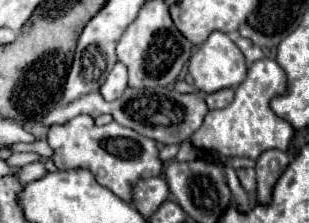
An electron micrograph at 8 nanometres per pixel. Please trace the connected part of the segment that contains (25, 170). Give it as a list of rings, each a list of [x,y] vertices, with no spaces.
[[[32,162],[32,164],[22,166],[22,172],[18,172],[16,178],[18,178],[22,184],[28,184],[28,180],[38,180],[38,178],[44,176],[44,174],[46,174],[44,164],[36,164],[36,162]]]

